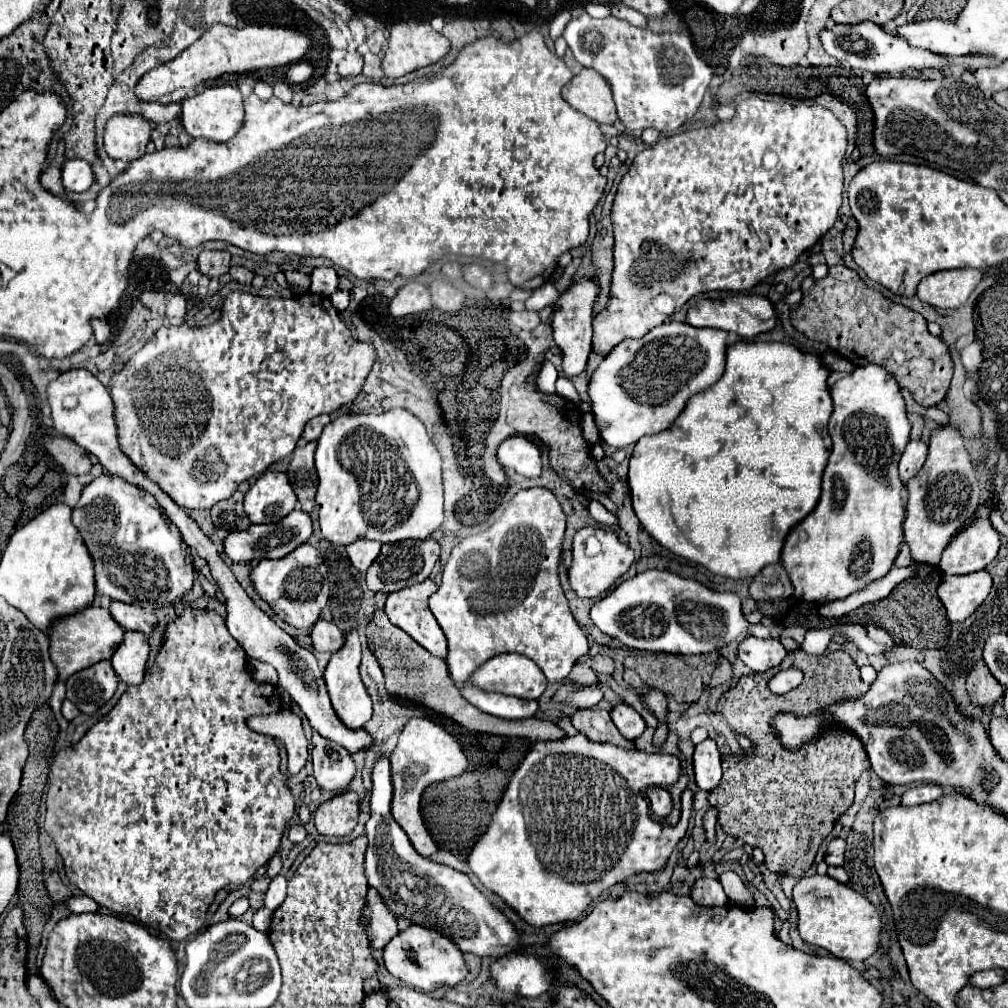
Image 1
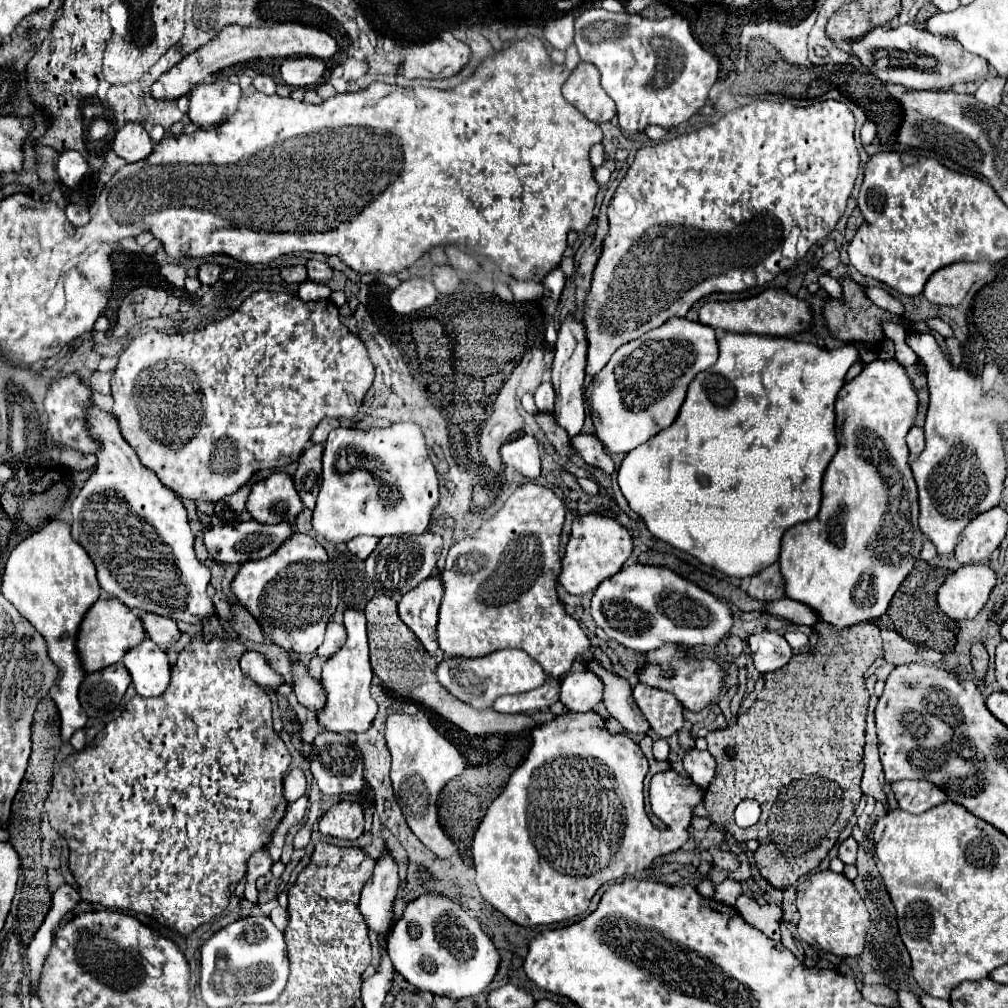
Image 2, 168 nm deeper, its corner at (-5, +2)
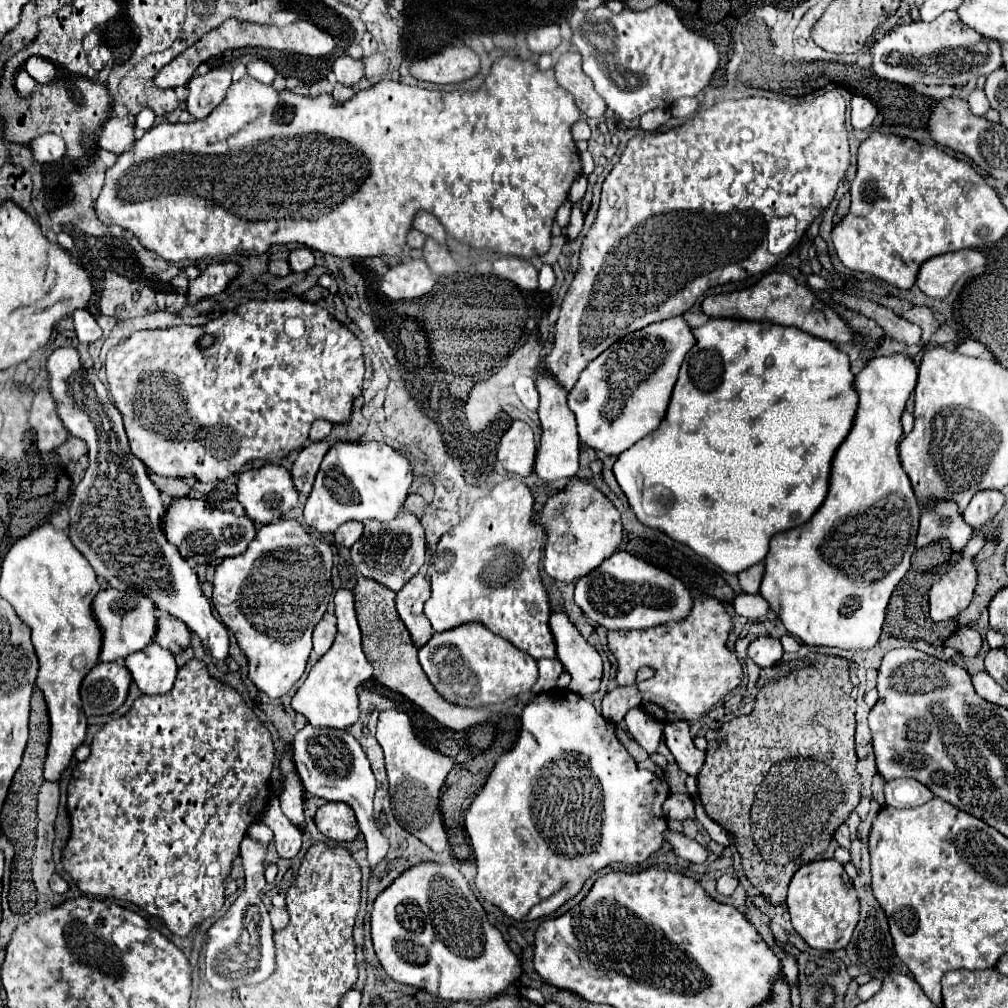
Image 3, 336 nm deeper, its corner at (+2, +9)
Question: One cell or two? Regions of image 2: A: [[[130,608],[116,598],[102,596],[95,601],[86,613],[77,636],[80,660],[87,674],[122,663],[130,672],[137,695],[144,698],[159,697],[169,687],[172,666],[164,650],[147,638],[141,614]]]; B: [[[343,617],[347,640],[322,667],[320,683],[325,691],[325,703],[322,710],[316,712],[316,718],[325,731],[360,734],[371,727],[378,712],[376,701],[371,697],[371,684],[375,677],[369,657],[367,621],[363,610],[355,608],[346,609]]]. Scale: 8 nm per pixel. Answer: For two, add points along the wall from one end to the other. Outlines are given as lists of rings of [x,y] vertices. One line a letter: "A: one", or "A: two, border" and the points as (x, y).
A: two, border (146, 637), (122, 657), (122, 662)
B: one

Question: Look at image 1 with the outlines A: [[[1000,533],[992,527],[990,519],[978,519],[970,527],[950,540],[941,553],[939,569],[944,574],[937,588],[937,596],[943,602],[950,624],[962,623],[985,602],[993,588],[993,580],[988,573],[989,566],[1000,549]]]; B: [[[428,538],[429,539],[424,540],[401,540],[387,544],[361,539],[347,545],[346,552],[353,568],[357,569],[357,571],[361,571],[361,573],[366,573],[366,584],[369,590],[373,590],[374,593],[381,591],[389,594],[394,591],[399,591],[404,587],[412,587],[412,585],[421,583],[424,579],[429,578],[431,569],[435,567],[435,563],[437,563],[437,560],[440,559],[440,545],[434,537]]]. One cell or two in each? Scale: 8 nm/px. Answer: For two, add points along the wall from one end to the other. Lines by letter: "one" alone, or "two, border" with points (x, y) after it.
A: two, border (987, 569), (975, 570), (966, 574), (944, 576)
B: two, border (382, 544), (380, 551), (366, 572)

